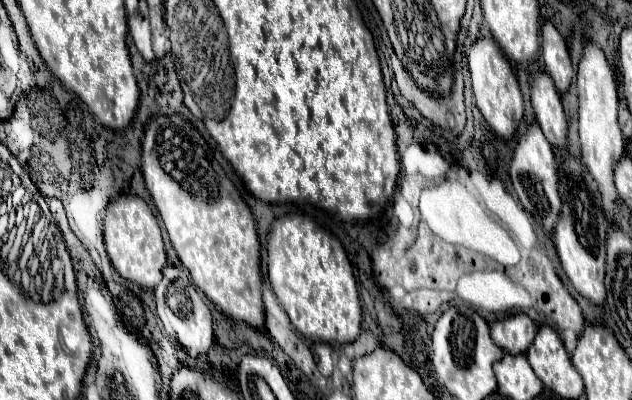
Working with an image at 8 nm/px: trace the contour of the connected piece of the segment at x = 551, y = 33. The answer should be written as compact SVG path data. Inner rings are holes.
M551 22L543 24L541 36L543 36L541 52L543 52L545 72L553 78L555 88L563 94L569 90L571 80L573 80L573 66L571 66L567 42L563 40L559 30Z

